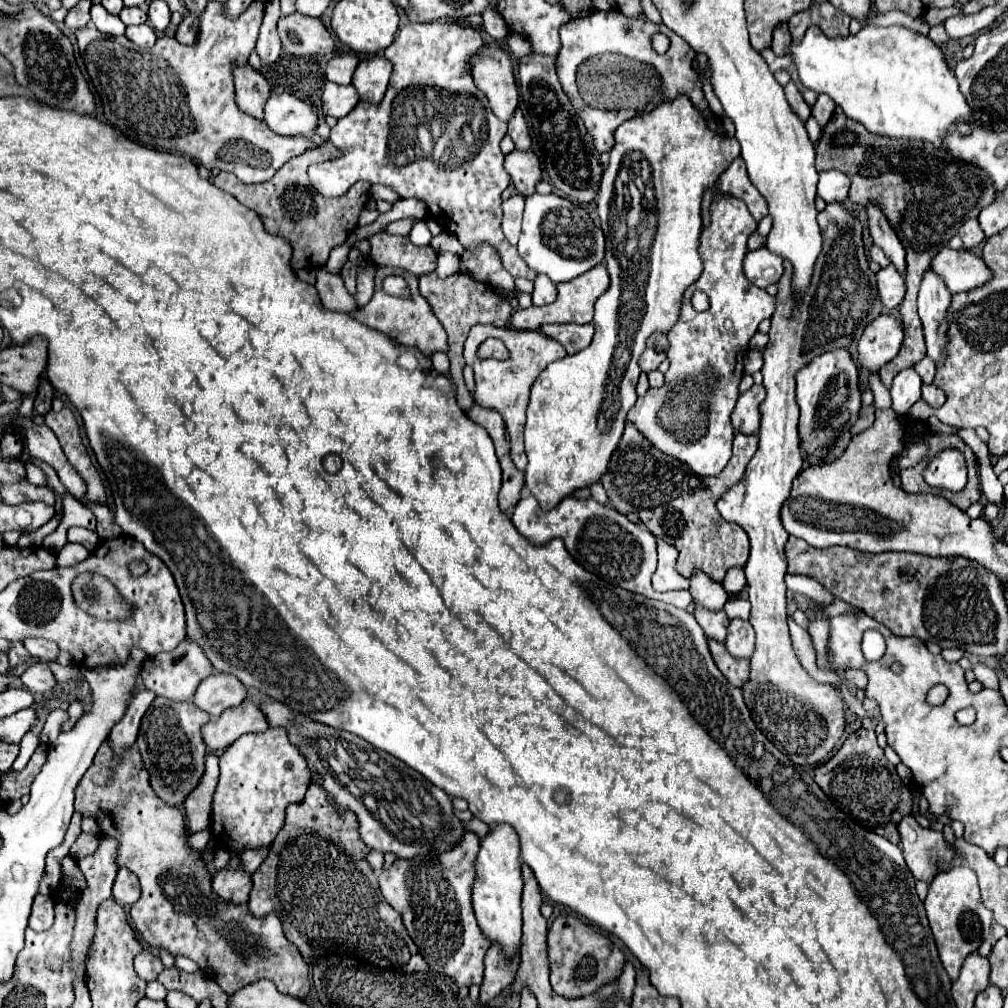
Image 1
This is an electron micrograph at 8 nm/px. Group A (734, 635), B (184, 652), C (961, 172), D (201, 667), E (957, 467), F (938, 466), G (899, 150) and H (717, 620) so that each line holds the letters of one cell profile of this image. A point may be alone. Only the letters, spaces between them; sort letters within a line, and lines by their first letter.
A
B D
C G
E F
H

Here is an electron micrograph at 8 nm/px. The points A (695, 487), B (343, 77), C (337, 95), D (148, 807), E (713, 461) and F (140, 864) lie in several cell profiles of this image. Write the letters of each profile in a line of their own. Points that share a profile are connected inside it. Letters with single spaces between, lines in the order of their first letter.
A
B
C
D F
E

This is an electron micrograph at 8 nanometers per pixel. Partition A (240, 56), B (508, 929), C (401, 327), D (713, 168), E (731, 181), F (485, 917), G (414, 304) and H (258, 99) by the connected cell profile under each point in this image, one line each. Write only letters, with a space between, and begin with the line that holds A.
A
B F
C G
D
E
H

